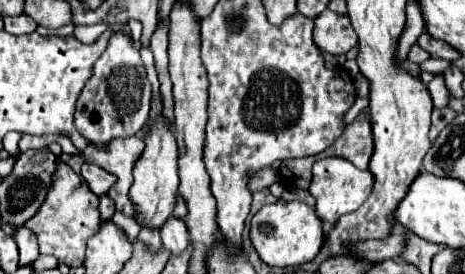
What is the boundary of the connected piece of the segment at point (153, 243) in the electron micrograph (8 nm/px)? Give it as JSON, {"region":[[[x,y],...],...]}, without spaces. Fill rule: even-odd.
{"region":[[[141,228],[137,240],[141,240],[143,244],[146,244],[151,252],[163,246],[163,244],[161,244],[160,233],[157,232],[157,230],[149,230],[149,228]]]}

